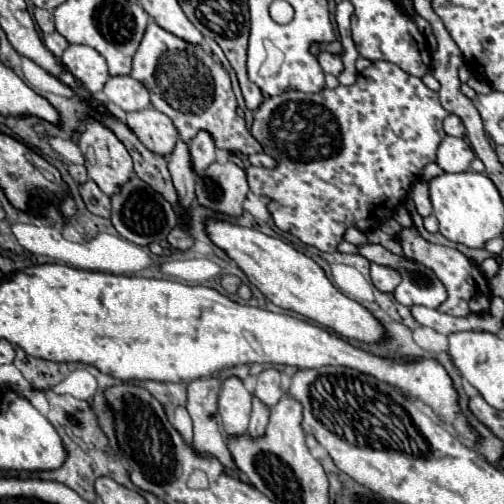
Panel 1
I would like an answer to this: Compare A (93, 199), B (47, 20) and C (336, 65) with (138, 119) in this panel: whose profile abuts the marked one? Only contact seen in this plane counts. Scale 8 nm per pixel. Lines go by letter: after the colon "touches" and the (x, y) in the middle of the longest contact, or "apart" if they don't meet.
A: apart
B: apart
C: apart

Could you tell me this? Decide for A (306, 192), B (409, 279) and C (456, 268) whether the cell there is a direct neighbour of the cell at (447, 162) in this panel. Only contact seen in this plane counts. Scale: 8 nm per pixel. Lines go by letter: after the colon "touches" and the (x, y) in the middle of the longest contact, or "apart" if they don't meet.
A: touches (437, 148)
B: apart
C: apart

